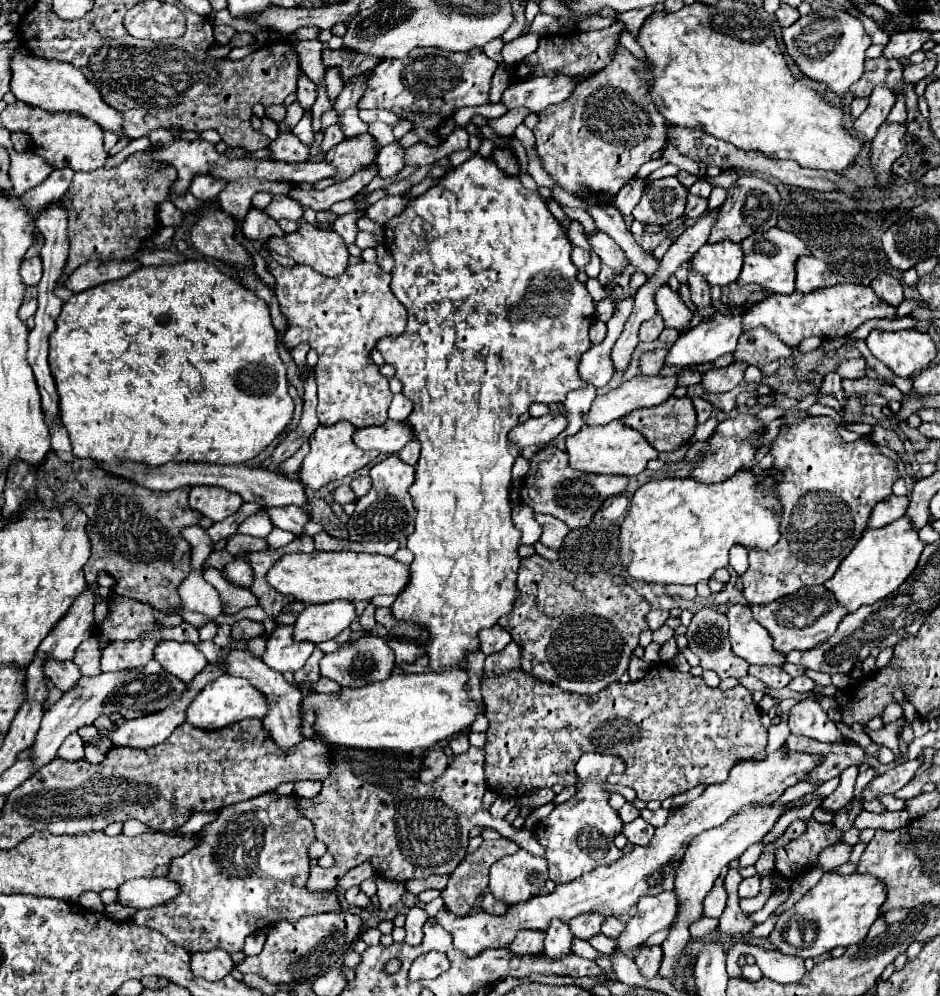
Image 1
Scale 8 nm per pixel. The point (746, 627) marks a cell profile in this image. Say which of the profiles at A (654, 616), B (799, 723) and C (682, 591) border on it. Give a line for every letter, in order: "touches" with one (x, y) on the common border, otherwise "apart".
A: apart
B: apart
C: apart

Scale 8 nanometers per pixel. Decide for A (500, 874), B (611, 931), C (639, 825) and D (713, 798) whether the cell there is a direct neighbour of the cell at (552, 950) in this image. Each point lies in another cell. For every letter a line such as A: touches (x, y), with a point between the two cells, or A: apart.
A: apart
B: apart
C: apart
D: touches (555, 919)

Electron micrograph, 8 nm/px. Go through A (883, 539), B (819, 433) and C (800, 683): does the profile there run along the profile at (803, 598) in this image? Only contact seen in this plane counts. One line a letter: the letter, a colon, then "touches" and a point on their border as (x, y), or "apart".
A: touches (835, 598)
B: touches (788, 594)
C: apart

